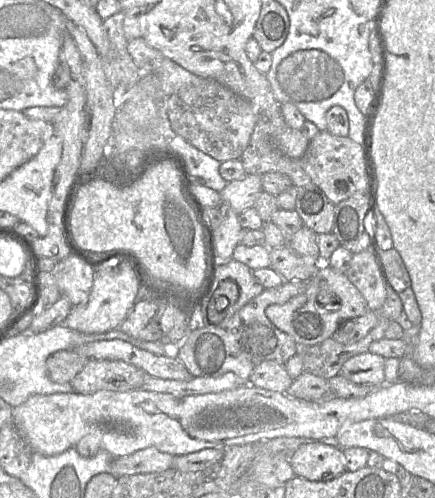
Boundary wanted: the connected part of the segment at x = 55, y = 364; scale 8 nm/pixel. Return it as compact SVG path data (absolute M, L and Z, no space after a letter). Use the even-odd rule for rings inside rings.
M75 349L60 350L46 361L47 372L53 382L70 383L87 363L87 358Z

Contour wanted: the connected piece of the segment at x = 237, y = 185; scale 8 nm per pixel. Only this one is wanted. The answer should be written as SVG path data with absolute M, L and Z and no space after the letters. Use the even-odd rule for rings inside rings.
M247 174L241 180L228 182L219 194L222 202L229 204L237 214L240 214L254 206L262 190L261 175Z

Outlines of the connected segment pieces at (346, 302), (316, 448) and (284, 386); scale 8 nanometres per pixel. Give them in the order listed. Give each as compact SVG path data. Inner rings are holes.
M319 252L316 272L306 282L305 291L284 304L269 305L265 314L275 327L291 336L298 347L308 347L330 338L342 323L367 311L367 302L360 291L345 273L331 268L329 261L323 259Z
M334 440L303 443L289 459L295 476L310 481L330 481L346 471L342 448Z
M270 360L257 364L249 377L251 385L280 393L285 393L293 380L284 364Z

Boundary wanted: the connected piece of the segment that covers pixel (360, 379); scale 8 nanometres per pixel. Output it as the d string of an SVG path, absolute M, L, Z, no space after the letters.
M369 351L348 359L340 375L359 385L382 386L385 384L385 358Z

